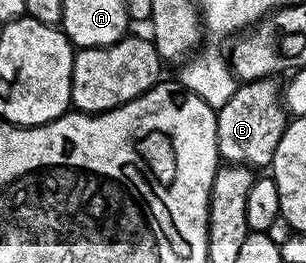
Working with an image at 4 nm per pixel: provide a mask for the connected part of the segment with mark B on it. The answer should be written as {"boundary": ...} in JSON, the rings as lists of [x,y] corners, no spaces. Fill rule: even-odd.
{"boundary":[[[272,77],[261,81],[246,81],[237,84],[234,95],[226,99],[226,107],[216,110],[216,134],[221,162],[230,165],[271,166],[278,139],[286,131],[290,114],[284,108],[281,82]]]}

